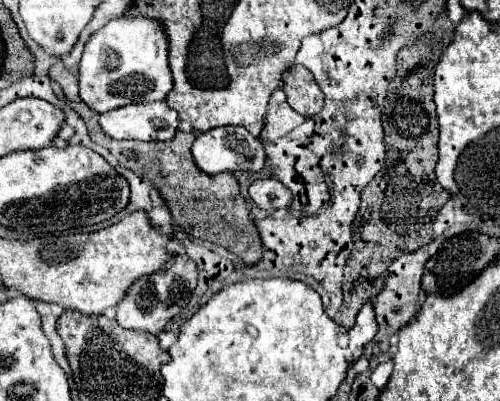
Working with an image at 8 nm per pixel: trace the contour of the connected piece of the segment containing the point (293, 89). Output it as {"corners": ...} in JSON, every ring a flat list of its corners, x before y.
{"corners":[[294,65,284,73,282,89,288,97,290,107,304,117,312,117,324,107,324,93,312,79,312,73,302,65]]}

